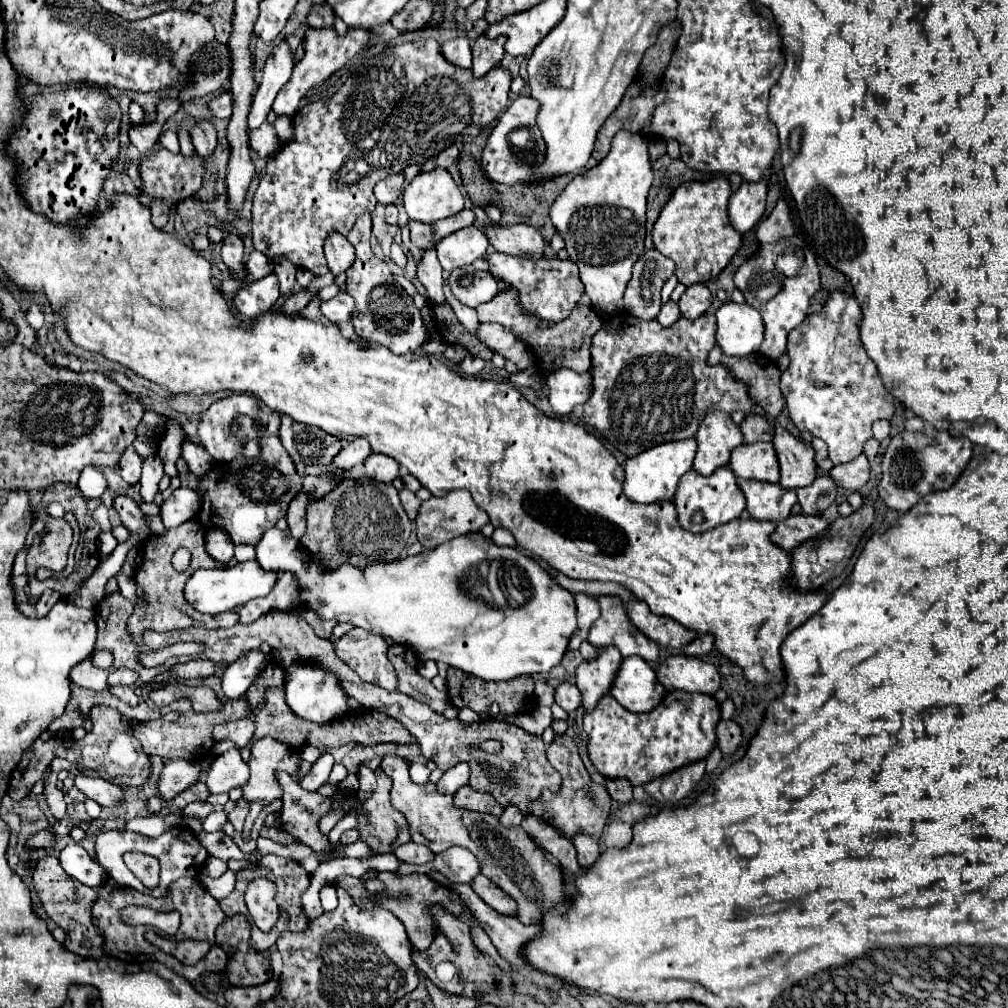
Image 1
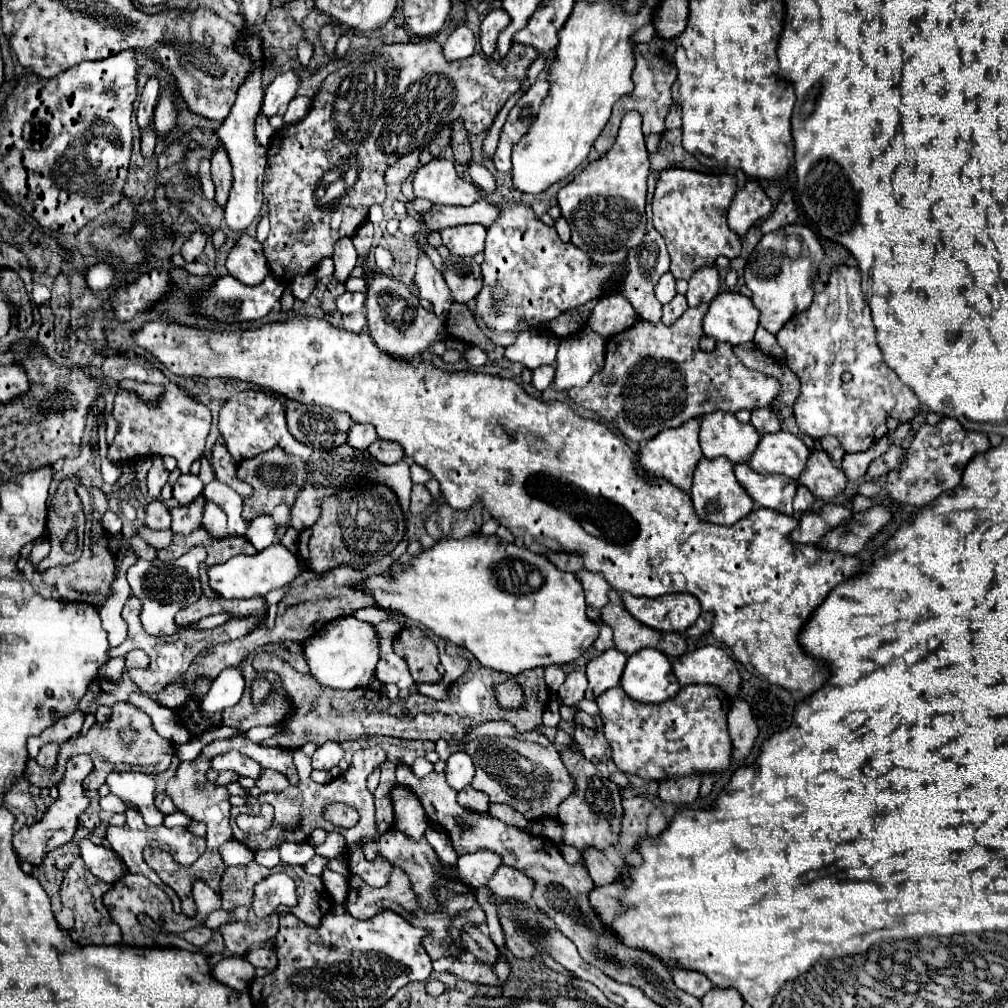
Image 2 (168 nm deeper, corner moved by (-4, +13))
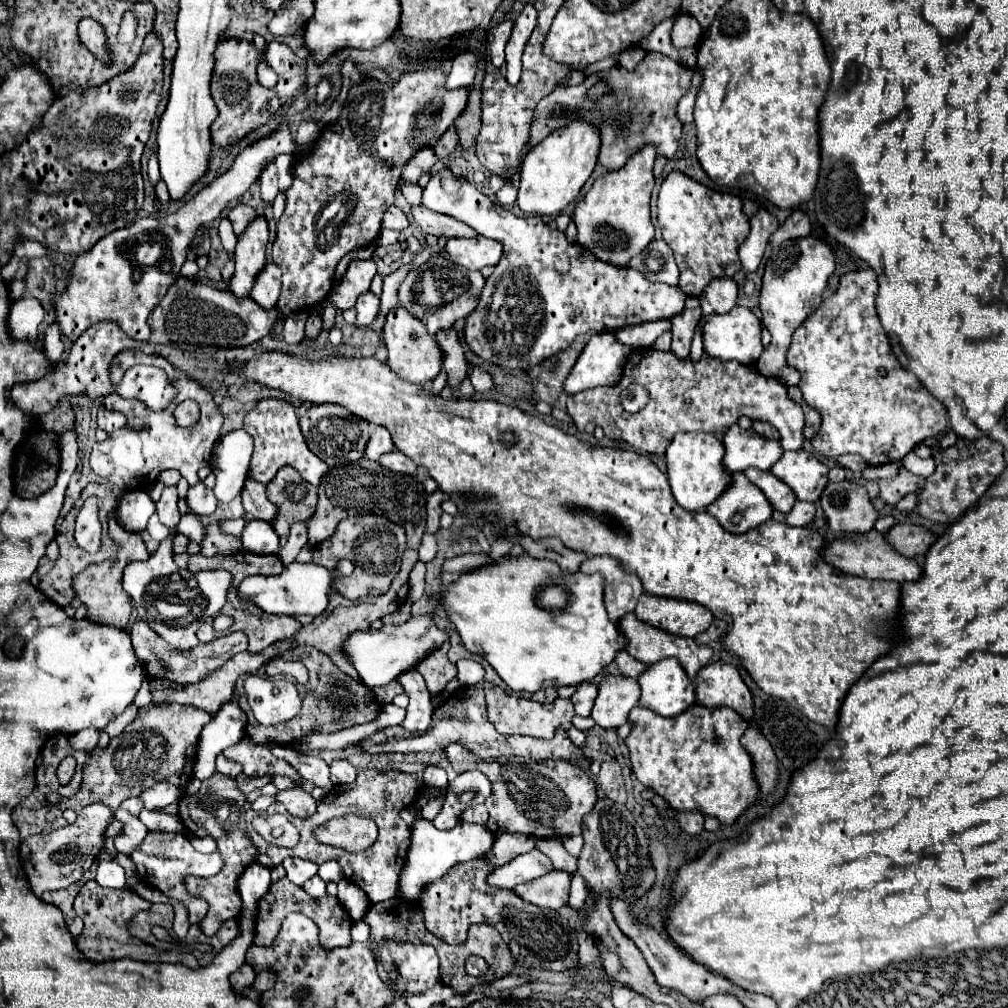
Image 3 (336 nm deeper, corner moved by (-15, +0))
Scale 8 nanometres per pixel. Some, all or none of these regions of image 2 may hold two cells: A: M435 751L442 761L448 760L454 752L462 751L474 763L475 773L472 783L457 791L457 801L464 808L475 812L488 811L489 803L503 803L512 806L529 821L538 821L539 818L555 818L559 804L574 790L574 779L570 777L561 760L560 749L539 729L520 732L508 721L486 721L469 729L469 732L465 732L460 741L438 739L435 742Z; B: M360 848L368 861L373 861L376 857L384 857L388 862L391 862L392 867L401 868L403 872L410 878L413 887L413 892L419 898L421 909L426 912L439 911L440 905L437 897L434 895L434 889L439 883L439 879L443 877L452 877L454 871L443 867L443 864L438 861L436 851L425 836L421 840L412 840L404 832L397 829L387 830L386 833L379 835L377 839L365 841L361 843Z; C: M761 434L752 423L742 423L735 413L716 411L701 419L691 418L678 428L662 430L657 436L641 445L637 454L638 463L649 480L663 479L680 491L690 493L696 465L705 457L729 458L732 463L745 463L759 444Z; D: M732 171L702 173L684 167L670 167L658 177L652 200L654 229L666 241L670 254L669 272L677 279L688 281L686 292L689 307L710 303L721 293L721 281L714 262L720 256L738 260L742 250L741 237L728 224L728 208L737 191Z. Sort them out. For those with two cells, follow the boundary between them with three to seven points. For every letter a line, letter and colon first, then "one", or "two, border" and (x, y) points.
A: two, border (471, 784), (477, 790), (481, 790), (488, 797), (489, 802)
B: one
C: two, border (701, 419), (698, 430), (698, 444), (703, 456)
D: two, border (714, 267), (700, 267), (688, 280)

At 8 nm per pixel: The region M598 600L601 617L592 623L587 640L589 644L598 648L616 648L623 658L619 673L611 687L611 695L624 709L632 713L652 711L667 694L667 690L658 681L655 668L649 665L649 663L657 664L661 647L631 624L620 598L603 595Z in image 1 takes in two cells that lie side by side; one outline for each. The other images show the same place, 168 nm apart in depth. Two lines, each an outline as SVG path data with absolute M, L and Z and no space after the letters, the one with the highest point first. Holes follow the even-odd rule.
M603 595L599 599L601 617L592 623L587 640L598 648L616 648L622 658L643 657L647 663L659 660L659 643L648 639L631 624L620 598Z
M643 657L623 658L611 687L611 695L632 713L652 711L663 700L667 690L658 681L655 668Z

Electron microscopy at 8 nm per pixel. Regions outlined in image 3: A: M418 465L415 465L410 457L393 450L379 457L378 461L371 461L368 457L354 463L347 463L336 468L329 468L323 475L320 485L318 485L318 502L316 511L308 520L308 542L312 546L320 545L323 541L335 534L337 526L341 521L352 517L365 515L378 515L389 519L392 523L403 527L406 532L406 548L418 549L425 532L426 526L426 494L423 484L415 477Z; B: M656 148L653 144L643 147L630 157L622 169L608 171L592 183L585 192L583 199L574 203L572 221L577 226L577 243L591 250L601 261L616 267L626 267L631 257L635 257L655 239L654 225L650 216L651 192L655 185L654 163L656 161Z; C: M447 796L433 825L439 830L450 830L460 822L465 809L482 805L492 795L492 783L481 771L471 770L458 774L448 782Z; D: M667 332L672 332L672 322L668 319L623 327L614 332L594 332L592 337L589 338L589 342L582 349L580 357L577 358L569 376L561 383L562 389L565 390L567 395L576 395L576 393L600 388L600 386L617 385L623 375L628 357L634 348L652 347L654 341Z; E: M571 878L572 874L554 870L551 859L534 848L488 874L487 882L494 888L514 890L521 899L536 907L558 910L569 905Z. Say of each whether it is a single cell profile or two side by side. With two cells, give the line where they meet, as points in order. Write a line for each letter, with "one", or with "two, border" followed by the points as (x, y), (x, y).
A: two, border (378, 461), (385, 468), (393, 472), (412, 474), (414, 476)
B: one
C: one
D: two, border (614, 332), (613, 334), (621, 342), (634, 347)
E: two, border (554, 870), (550, 870), (532, 880), (521, 882), (514, 889)

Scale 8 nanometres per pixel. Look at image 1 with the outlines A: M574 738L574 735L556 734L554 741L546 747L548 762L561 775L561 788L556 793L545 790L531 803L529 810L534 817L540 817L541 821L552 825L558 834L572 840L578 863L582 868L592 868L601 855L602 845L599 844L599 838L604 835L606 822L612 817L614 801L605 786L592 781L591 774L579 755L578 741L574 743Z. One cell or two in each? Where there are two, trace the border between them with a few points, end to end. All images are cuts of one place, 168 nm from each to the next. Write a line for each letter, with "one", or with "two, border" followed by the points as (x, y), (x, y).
A: two, border (570, 839), (577, 833), (583, 833), (598, 840)

